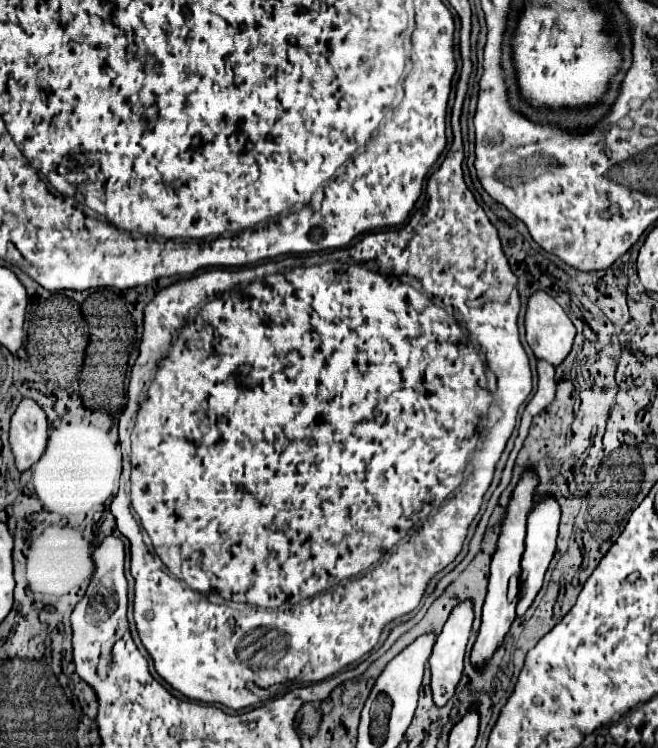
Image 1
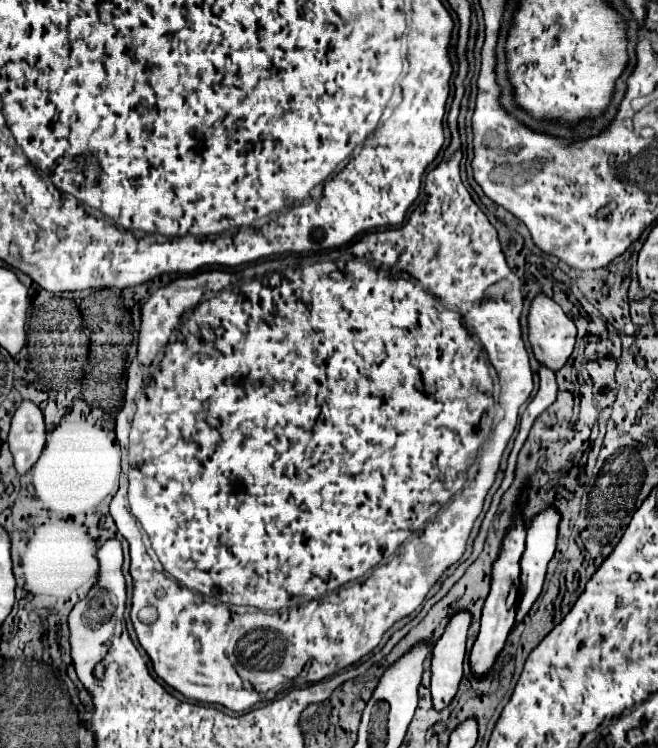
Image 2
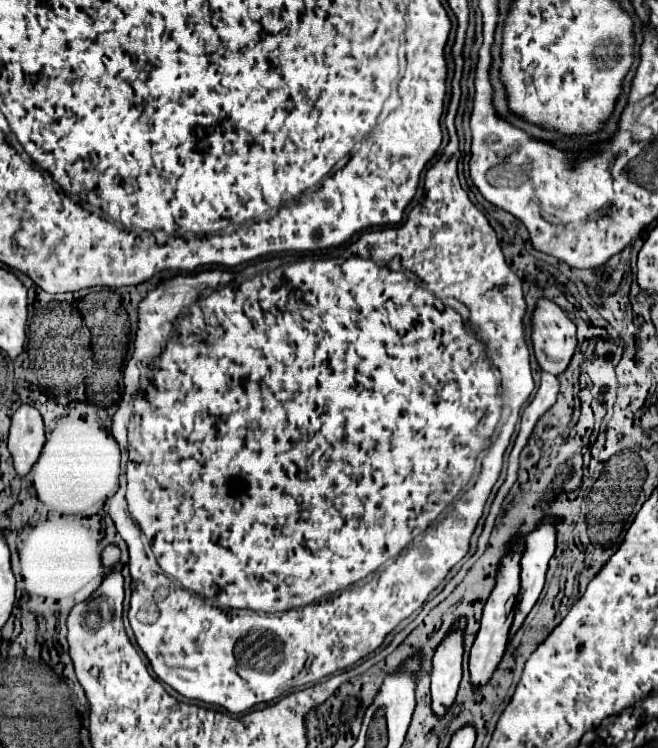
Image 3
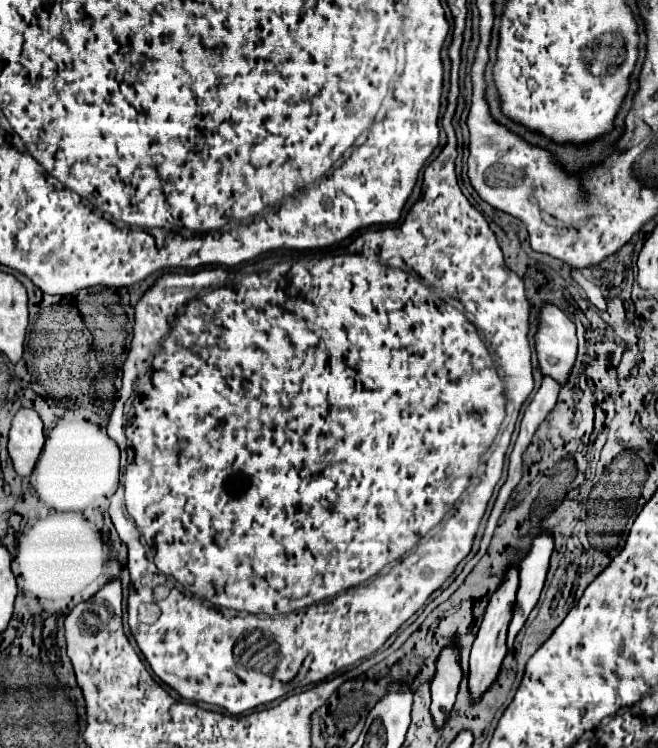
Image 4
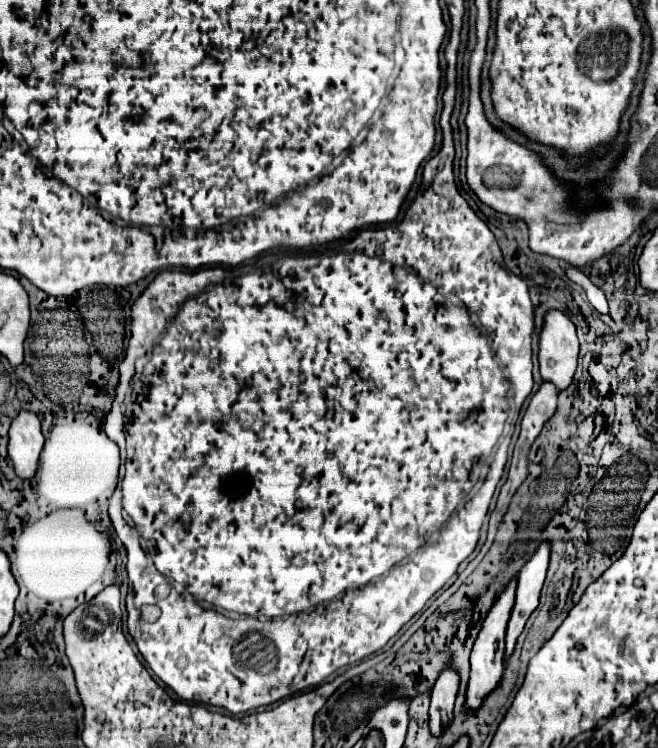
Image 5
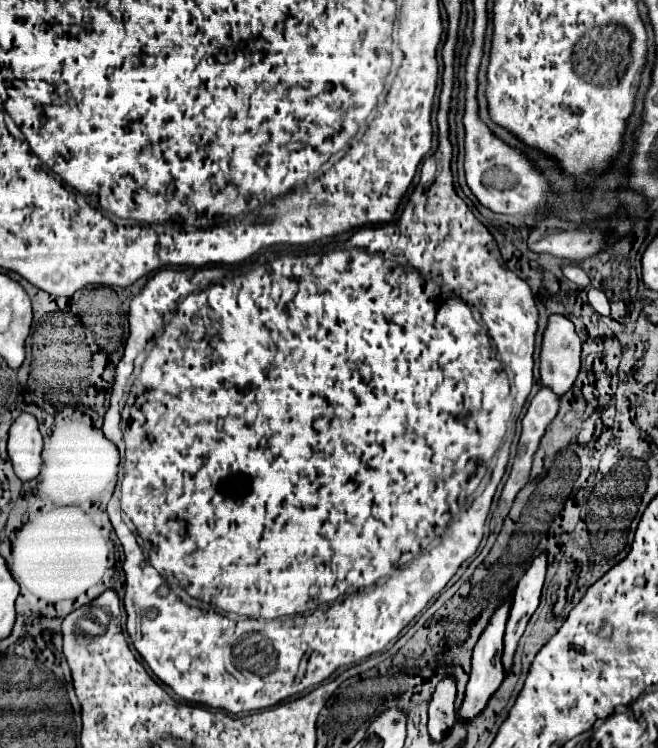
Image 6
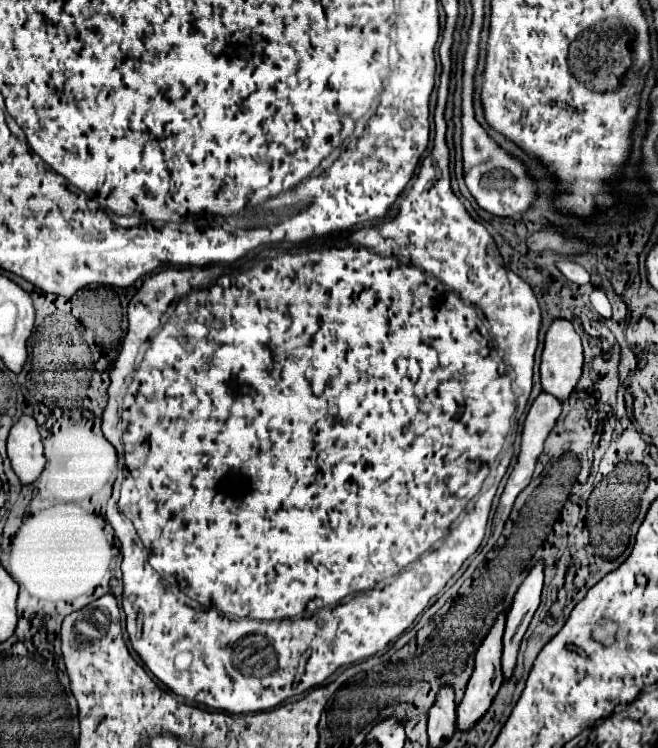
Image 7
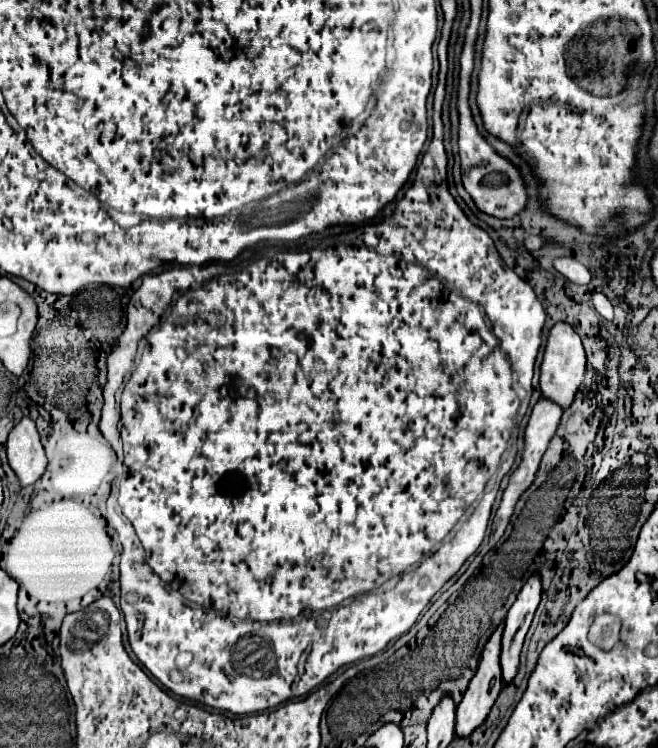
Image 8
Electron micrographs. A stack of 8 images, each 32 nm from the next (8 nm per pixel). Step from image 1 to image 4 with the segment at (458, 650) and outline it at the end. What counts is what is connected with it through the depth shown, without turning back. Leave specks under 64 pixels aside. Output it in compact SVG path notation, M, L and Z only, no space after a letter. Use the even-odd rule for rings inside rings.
M444 648L438 658L438 672L432 680L432 706L430 714L434 720L434 728L442 728L446 722L462 680L462 670L458 666L458 650Z

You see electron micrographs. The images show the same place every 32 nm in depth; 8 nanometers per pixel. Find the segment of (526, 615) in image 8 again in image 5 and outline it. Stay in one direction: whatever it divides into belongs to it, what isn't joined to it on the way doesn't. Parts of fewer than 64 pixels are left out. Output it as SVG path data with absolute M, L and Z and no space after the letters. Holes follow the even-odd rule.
M548 542L538 544L536 552L532 554L532 558L524 564L520 572L518 586L516 586L516 602L514 602L508 628L506 628L506 654L504 654L506 662L514 652L516 640L522 634L526 620L538 606L540 590L542 590L546 570L548 570L548 556L550 556L550 544Z

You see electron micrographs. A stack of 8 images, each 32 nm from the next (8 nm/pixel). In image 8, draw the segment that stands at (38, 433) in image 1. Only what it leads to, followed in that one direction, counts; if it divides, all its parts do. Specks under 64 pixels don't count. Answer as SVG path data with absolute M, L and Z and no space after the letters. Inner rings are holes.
M22 418L10 432L6 442L8 464L16 472L20 484L32 486L46 470L48 458L40 442L36 424L30 418Z

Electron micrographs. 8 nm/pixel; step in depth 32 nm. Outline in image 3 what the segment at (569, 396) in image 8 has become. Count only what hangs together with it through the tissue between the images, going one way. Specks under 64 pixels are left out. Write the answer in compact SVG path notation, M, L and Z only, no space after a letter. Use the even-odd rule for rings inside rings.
M542 298L532 318L534 354L544 372L560 376L576 352L576 326L560 306Z

